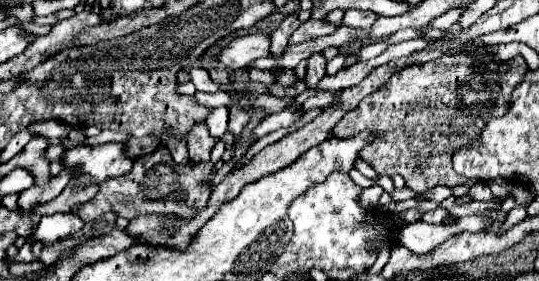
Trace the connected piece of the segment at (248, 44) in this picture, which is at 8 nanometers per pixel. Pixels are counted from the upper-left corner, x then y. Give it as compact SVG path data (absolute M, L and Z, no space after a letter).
M264 33L254 35L240 35L234 37L226 47L222 47L216 55L224 67L232 71L242 71L250 65L250 61L258 57L266 57L270 53L270 37Z

